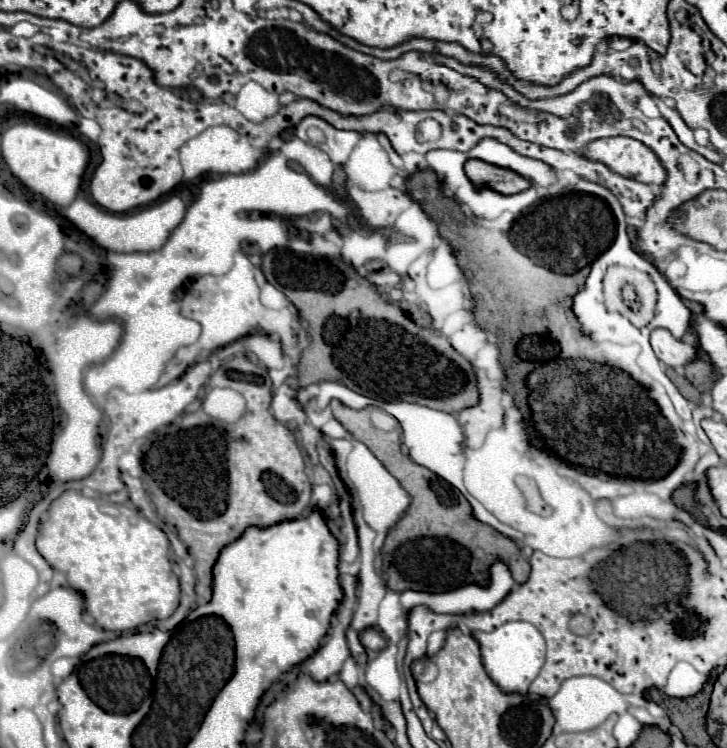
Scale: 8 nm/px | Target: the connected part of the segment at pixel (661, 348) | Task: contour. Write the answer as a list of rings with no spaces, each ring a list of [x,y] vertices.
[[[656,328],[650,334],[650,344],[656,352],[656,356],[672,366],[674,370],[682,370],[686,364],[694,362],[698,358],[698,346],[688,344],[684,340],[674,338],[670,332],[666,332],[664,328]]]

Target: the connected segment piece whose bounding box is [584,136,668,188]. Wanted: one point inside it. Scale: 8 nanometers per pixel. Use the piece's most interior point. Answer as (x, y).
(631, 158)

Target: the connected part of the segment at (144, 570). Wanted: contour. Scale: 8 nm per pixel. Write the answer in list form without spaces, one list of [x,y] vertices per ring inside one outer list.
[[[66,490],[50,504],[48,518],[36,538],[36,548],[54,570],[66,576],[70,588],[84,594],[86,612],[100,628],[130,630],[150,620],[168,618],[178,608],[180,582],[172,570],[170,542],[156,524],[144,516],[136,516],[136,510],[128,510],[126,506],[120,508],[116,504],[112,506],[108,500],[88,498],[76,490]]]

